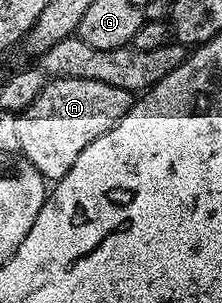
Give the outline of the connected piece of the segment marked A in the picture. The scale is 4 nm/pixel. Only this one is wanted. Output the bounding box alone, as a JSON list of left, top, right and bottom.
[17,76,133,181]

